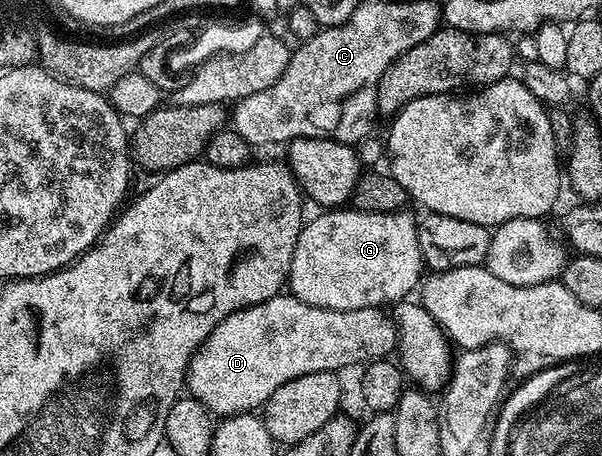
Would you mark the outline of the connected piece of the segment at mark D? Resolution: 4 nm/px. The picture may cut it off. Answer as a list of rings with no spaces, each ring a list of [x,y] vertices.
[[[279,294],[268,298],[264,302],[254,304],[250,308],[242,308],[239,312],[233,312],[225,316],[220,322],[220,326],[216,326],[216,330],[212,330],[212,334],[208,334],[208,338],[198,347],[196,354],[190,359],[190,365],[186,367],[184,384],[189,395],[200,401],[215,417],[238,416],[241,412],[254,412],[261,409],[267,398],[276,394],[276,390],[280,390],[280,386],[284,386],[284,382],[292,382],[292,378],[304,378],[304,374],[316,374],[317,372],[338,374],[341,373],[341,368],[350,368],[353,364],[362,366],[367,362],[389,357],[391,355],[389,352],[393,353],[397,347],[398,330],[395,321],[381,307],[360,310],[321,309],[320,306],[309,305],[308,302],[302,302],[300,298],[291,294]]]

